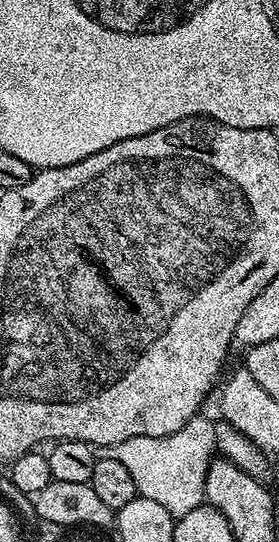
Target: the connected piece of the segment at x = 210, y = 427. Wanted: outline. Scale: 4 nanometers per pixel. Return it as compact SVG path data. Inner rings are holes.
M197 413L193 419L186 421L186 425L182 425L182 429L178 429L178 433L170 433L166 437L130 437L130 441L122 441L114 449L114 458L126 465L130 477L134 477L137 492L143 498L158 501L162 509L166 509L174 517L179 517L198 509L205 502L206 473L217 450L215 427L213 420L208 420L204 413Z

